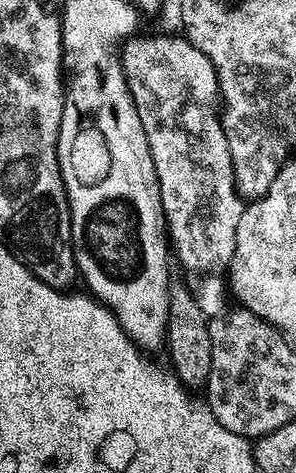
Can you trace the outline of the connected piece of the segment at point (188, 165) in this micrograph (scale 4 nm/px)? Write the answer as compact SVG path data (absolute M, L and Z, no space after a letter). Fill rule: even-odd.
M160 34L157 38L140 38L133 36L123 43L119 51L120 67L124 70L124 78L128 81L128 90L132 94L134 104L138 108L138 116L144 125L146 140L150 148L150 156L154 160L156 175L160 181L160 199L164 209L164 221L166 223L166 233L170 239L171 249L174 251L174 258L180 262L184 273L186 284L193 294L194 300L198 302L199 308L205 313L208 319L217 318L219 314L225 313L224 294L226 298L226 279L228 277L228 265L232 262L234 256L234 240L238 236L238 220L242 220L242 212L246 205L245 199L241 198L236 191L236 181L232 171L232 161L230 160L230 144L226 144L226 132L221 115L218 113L218 95L220 86L216 82L216 73L210 64L210 60L194 44L190 44L187 37L167 38L166 35Z

